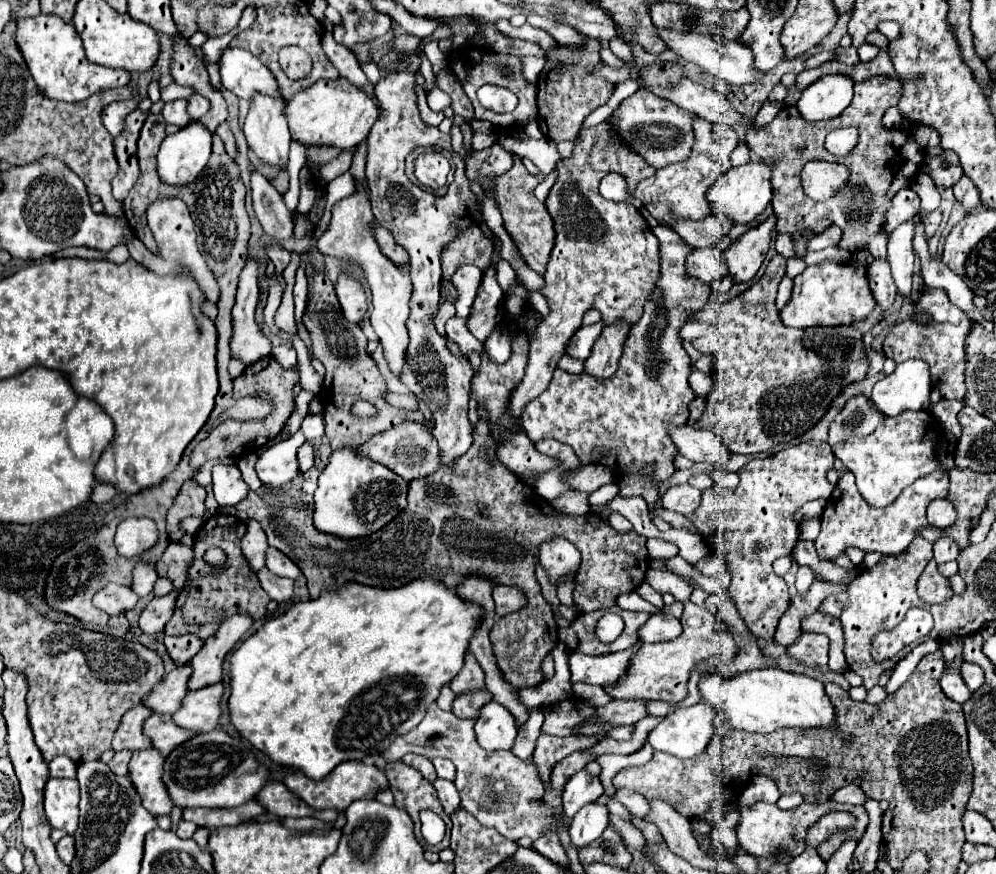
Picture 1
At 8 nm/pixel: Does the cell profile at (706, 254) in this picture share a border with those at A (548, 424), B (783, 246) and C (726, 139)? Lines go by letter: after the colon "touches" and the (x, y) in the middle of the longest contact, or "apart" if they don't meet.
A: touches (689, 275)
B: apart
C: apart

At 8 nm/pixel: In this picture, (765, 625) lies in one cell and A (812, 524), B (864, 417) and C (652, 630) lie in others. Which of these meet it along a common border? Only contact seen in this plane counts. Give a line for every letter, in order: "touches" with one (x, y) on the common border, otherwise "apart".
A: touches (798, 532)
B: touches (830, 448)
C: apart

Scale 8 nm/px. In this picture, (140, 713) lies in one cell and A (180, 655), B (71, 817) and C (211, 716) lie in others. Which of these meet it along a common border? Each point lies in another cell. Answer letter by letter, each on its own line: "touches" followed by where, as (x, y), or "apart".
A: apart
B: apart
C: apart

